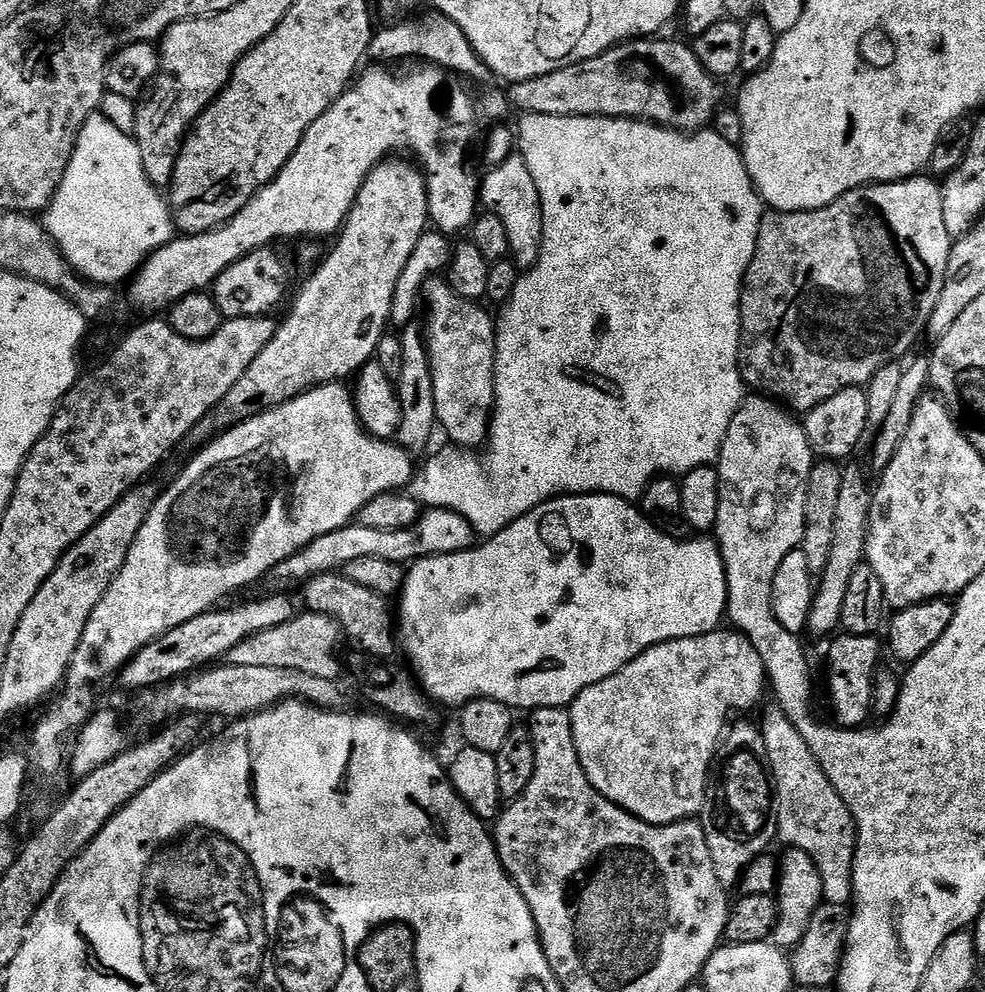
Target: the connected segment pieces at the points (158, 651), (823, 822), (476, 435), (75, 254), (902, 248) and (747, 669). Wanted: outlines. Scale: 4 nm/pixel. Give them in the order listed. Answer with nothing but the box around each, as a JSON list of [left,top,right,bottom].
[[118,592,298,693],[758,706,856,906],[422,278,496,450],[42,114,177,285],[740,174,954,414],[570,630,769,824]]

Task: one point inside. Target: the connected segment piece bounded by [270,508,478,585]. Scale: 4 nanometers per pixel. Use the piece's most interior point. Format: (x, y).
(437, 531)

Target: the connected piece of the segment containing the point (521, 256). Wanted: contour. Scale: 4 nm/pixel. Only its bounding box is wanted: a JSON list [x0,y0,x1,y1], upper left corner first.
[480,152,544,272]

